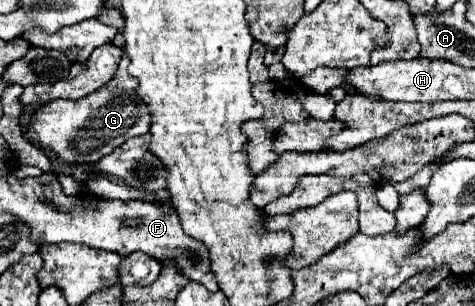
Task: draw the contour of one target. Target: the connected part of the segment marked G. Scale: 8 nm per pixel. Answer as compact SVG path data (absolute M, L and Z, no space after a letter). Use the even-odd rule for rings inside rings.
M125 47L121 51L123 55L121 55L119 69L109 83L105 83L95 93L77 101L57 99L57 101L41 105L35 113L31 113L25 139L29 139L31 143L37 143L43 149L53 151L65 163L79 165L79 163L95 163L101 157L109 155L127 139L145 135L151 123L149 107L145 107L143 99L135 91L137 79L133 79L127 71L129 55Z

